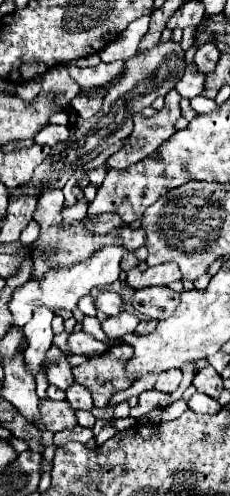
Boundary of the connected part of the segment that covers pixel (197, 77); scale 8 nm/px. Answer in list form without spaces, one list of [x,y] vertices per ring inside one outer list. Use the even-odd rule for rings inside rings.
[[[191,47],[185,54],[186,68],[181,77],[181,81],[175,85],[175,89],[183,95],[183,97],[195,97],[195,91],[201,91],[203,89],[203,81],[205,77],[201,73],[193,71],[191,63],[197,49]]]

